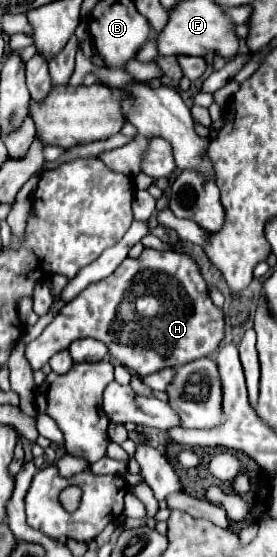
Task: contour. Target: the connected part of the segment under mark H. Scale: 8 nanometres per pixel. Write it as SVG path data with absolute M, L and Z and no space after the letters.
M145 248L139 258L125 258L111 276L89 284L77 298L73 298L43 330L43 334L27 344L27 360L31 362L33 370L39 370L53 354L67 350L71 342L79 338L95 338L109 348L109 354L121 366L133 370L139 378L145 378L153 372L179 368L191 360L217 352L223 336L225 312L211 302L207 294L207 282L203 280L199 266L191 260L191 256L183 252L159 252Z

